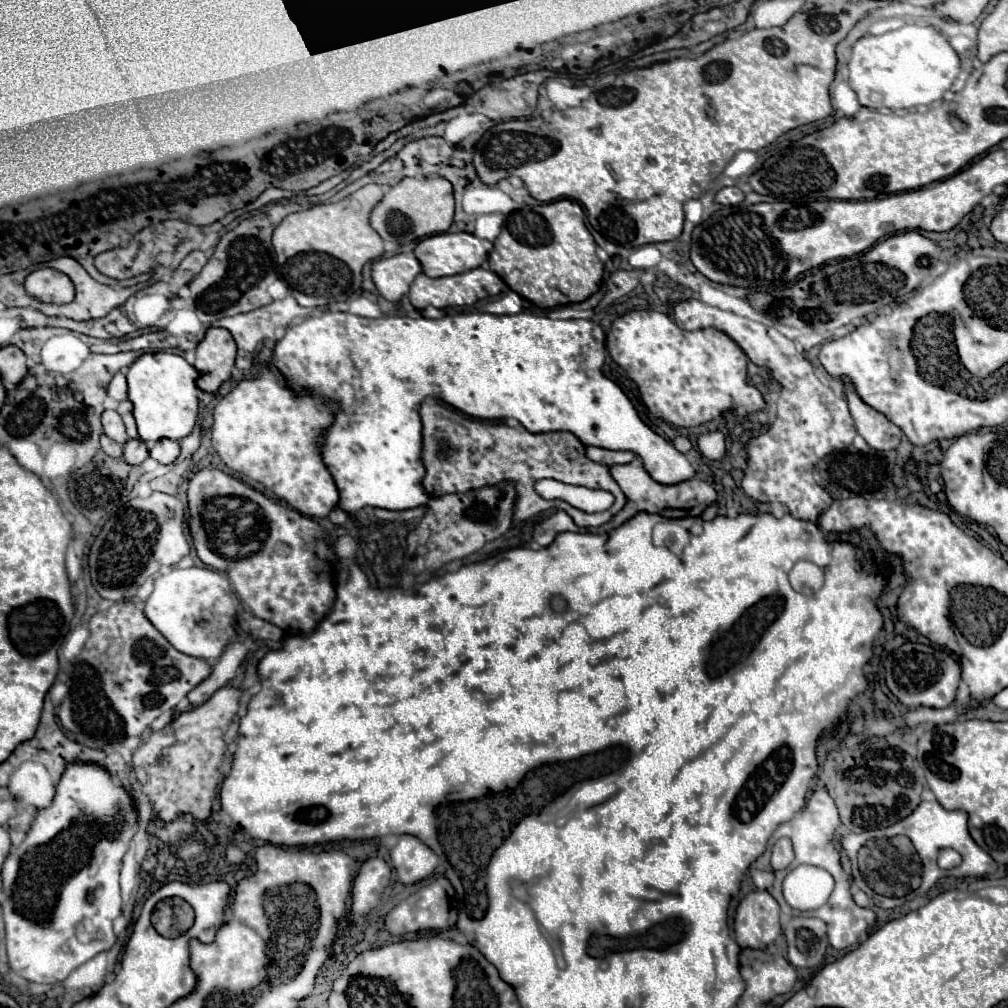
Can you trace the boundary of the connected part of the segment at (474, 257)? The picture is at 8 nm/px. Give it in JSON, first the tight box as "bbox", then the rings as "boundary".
{"bbox":[414,232,488,276],"boundary":[[[444,232],[420,240],[414,248],[426,276],[452,276],[482,266],[488,250],[482,240],[468,232]]]}

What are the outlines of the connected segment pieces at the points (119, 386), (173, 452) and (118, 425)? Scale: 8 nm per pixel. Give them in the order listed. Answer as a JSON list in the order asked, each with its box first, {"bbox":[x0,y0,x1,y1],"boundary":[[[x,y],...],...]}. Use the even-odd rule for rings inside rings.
[{"bbox":[108,374,126,402],"boundary":[[[114,374],[114,378],[108,384],[108,396],[116,402],[126,400],[126,376],[124,374]]]},{"bbox":[150,440,180,464],"boundary":[[[158,440],[150,446],[150,458],[154,458],[160,464],[172,464],[178,454],[180,454],[180,446],[174,440]]]},{"bbox":[102,410,128,444],"boundary":[[[104,410],[104,412],[102,412],[102,428],[104,428],[104,434],[106,434],[108,438],[112,438],[114,442],[126,444],[128,436],[126,436],[122,418],[118,416],[116,410]]]}]

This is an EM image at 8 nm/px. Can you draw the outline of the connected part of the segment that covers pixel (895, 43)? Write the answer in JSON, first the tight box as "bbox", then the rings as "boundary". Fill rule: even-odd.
{"bbox":[846,24,960,110],"boundary":[[[908,24],[900,30],[886,32],[882,36],[870,36],[860,38],[852,48],[852,58],[846,64],[848,68],[848,84],[856,92],[858,102],[866,108],[878,110],[878,108],[916,108],[916,106],[930,106],[944,98],[944,94],[950,90],[954,78],[960,74],[960,60],[956,60],[956,52],[948,44],[948,40],[930,26],[914,26]]]}

